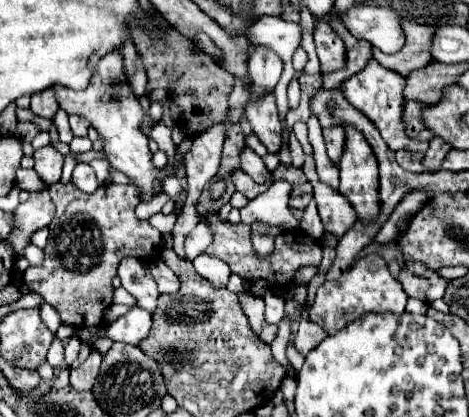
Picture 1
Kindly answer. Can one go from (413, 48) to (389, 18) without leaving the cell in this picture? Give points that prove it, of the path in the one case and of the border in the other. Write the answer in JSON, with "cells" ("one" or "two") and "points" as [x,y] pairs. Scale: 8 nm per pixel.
{"cells":"two","points":[[374,48],[380,49],[383,53],[386,54],[398,53],[404,47],[405,42],[404,29],[402,26],[402,22],[404,22],[404,20]]}

